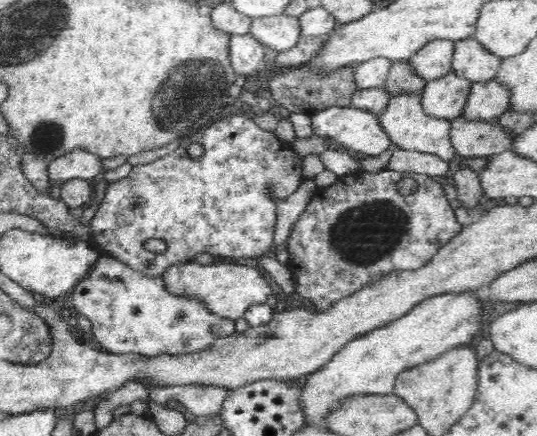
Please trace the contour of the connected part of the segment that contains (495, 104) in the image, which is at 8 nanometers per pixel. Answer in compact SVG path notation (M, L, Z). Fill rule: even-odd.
M479 81L471 86L462 116L466 120L491 122L512 107L512 90L500 81Z

